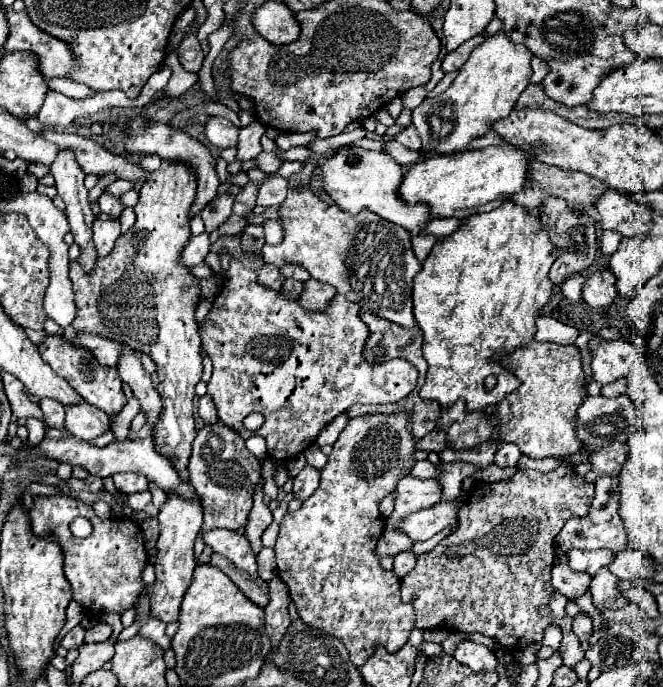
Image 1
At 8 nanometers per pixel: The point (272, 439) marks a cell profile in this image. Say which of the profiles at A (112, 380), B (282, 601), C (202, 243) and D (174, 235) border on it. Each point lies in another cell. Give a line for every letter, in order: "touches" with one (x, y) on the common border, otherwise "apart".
A: apart
B: apart
C: touches (207, 252)
D: touches (199, 334)

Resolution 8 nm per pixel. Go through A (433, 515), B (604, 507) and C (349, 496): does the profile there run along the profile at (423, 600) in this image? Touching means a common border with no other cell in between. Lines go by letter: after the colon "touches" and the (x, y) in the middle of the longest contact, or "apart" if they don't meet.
A: touches (458, 515)
B: touches (572, 517)
C: touches (407, 602)

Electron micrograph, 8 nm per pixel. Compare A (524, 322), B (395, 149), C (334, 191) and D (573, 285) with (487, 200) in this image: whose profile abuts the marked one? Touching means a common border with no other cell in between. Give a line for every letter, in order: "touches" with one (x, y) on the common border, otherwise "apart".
A: touches (487, 211)
B: touches (413, 163)
C: touches (410, 203)
D: apart

